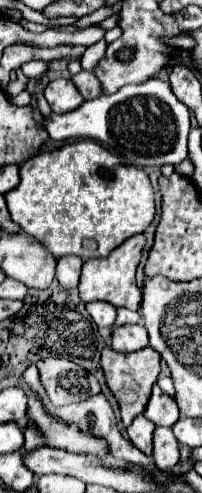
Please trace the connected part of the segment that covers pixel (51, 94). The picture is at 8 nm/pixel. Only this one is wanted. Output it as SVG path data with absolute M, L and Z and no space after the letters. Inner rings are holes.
M54 79L46 85L44 89L44 97L48 101L48 105L54 109L60 109L56 113L68 113L74 111L76 107L82 105L82 95L78 93L78 89L74 87L74 83L70 79Z

